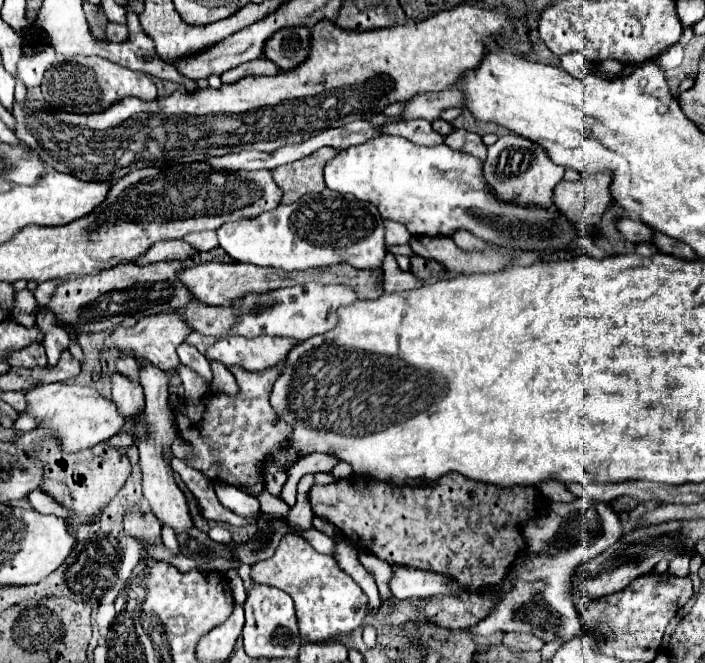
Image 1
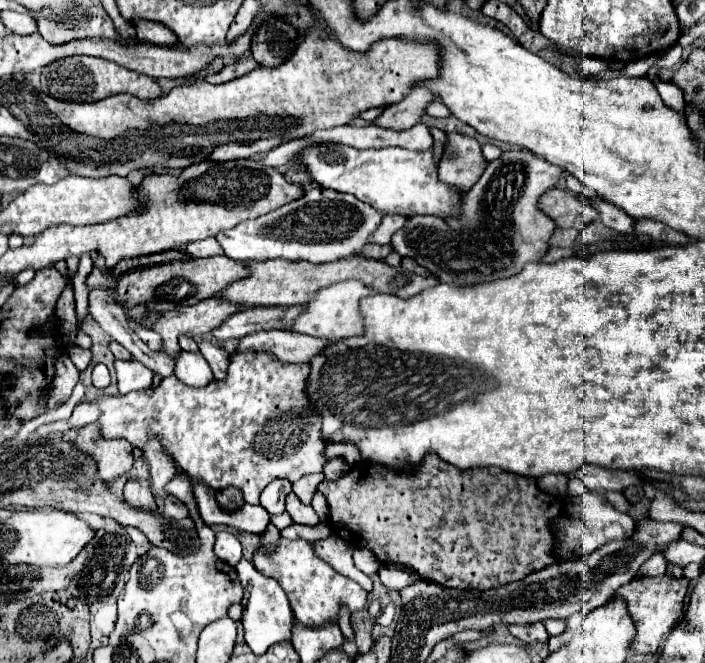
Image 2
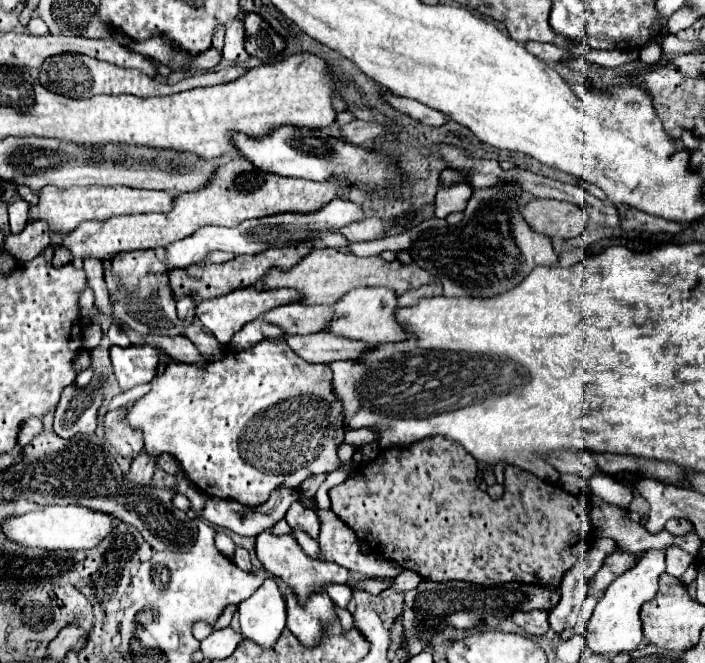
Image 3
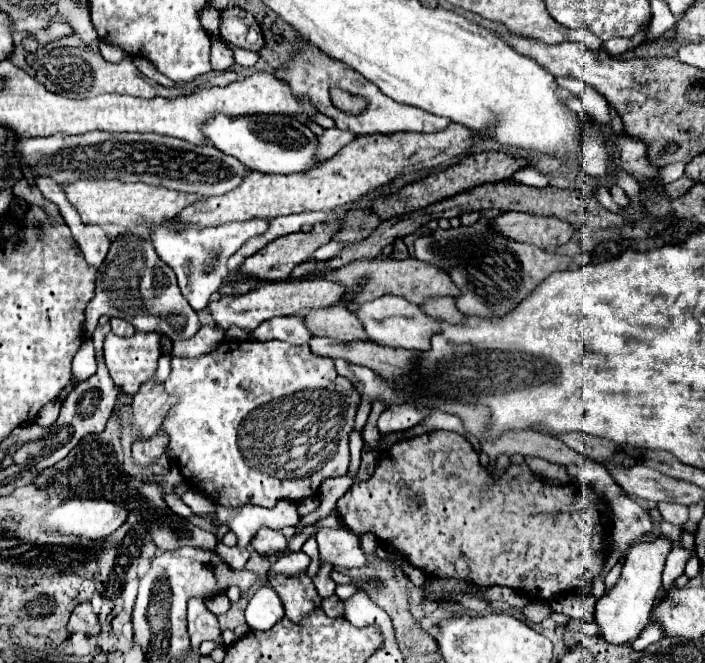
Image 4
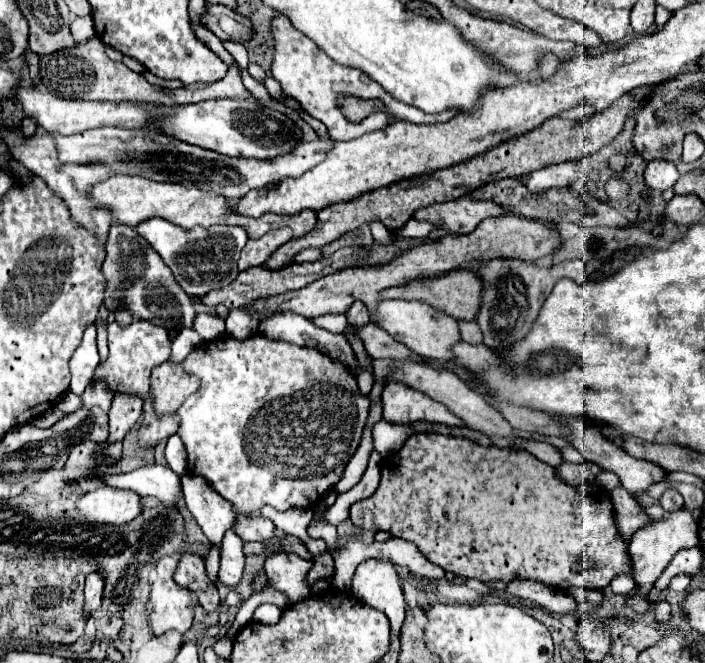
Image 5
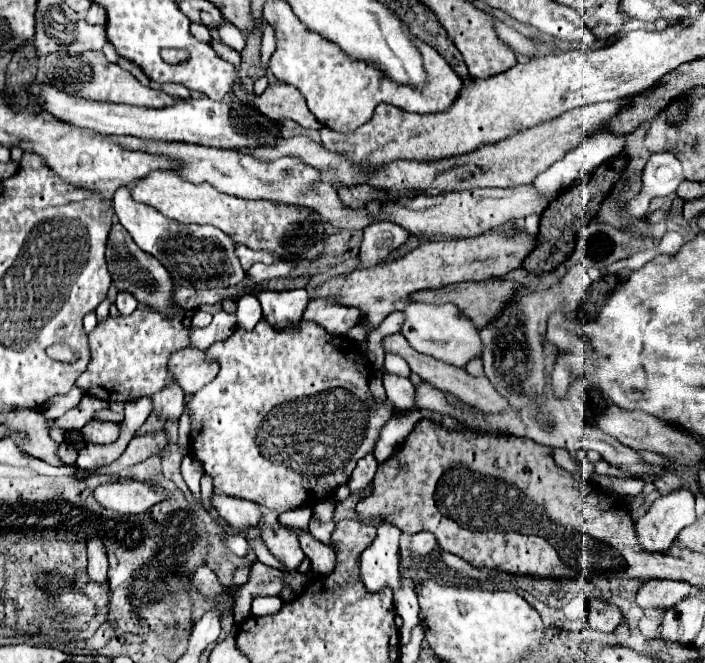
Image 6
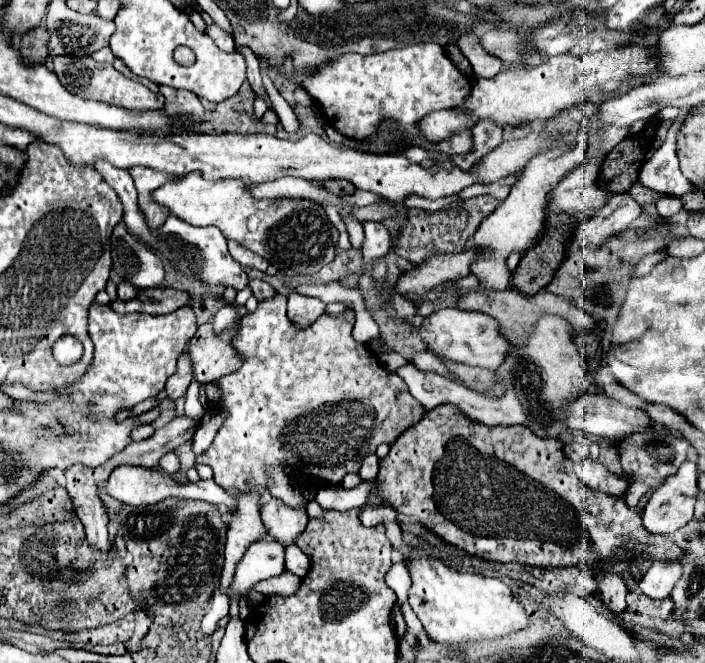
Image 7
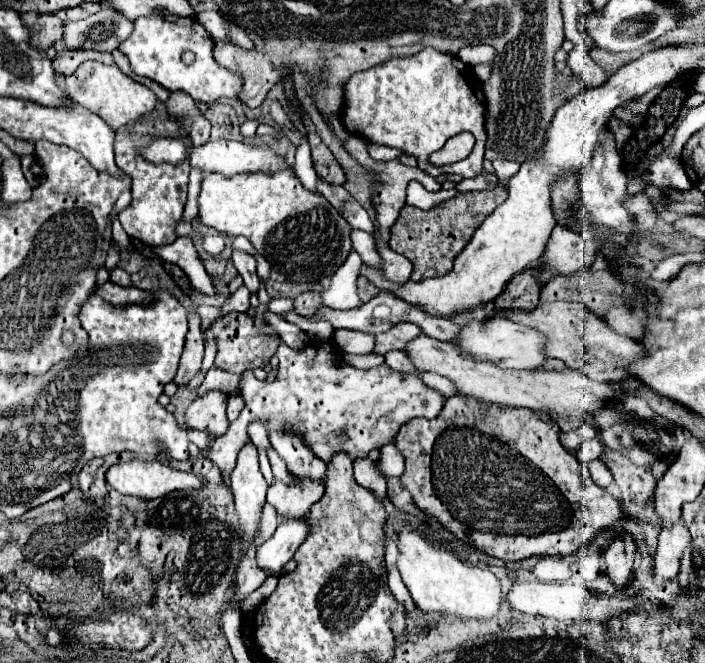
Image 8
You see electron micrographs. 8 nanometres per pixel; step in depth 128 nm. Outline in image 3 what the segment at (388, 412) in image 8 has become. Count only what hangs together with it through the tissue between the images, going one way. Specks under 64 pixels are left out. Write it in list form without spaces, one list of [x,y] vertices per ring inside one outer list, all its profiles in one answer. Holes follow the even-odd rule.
[[[262,340],[258,344],[254,344],[248,350],[242,352],[226,352],[222,360],[208,364],[206,368],[194,368],[190,364],[184,362],[172,362],[168,364],[166,372],[162,376],[156,376],[152,380],[152,390],[138,398],[132,406],[128,406],[122,412],[122,418],[136,430],[142,432],[144,436],[144,450],[148,454],[170,454],[178,460],[180,468],[184,470],[184,474],[208,496],[216,496],[216,498],[232,498],[244,506],[260,506],[268,500],[270,492],[278,486],[288,486],[288,488],[298,488],[308,476],[312,474],[320,474],[320,472],[332,472],[338,468],[338,458],[336,458],[336,450],[342,444],[344,438],[344,414],[342,414],[342,404],[336,400],[334,392],[332,392],[332,372],[326,364],[310,364],[304,362],[300,356],[296,356],[282,340],[274,342],[274,340]]]

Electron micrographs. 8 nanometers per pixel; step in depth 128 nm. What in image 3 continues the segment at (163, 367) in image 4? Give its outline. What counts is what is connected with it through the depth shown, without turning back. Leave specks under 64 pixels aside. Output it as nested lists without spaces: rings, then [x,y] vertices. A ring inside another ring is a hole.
[[[144,384],[144,386],[136,386],[136,388],[132,388],[131,390],[121,393],[112,399],[112,410],[131,401],[134,402],[138,400],[138,398],[140,398],[140,396],[144,396],[148,390],[150,390],[150,384]]]

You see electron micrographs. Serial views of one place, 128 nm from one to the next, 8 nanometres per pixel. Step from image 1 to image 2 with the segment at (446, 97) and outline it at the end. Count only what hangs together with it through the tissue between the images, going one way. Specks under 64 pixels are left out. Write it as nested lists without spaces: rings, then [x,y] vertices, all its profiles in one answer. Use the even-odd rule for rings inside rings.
[[[418,86],[412,88],[412,92],[398,104],[392,104],[384,110],[380,118],[376,118],[376,124],[382,128],[392,130],[408,130],[416,126],[422,116],[426,116],[426,106],[436,100],[436,94],[428,92],[428,88]]]

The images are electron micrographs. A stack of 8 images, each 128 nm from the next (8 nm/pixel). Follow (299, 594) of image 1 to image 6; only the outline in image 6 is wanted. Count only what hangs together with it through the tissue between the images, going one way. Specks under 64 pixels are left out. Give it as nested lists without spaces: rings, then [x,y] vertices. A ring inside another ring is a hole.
[[[212,494],[212,504],[216,506],[220,518],[224,518],[232,528],[242,532],[252,526],[258,526],[262,520],[262,508],[248,500]]]

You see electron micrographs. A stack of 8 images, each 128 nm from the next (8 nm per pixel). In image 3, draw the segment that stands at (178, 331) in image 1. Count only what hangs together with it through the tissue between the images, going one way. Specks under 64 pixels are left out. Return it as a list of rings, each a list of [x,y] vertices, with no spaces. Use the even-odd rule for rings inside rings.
[[[250,286],[250,288],[228,292],[226,296],[220,296],[220,298],[202,300],[196,306],[196,320],[204,328],[208,328],[216,336],[218,342],[228,344],[230,338],[234,336],[234,332],[238,332],[244,324],[256,320],[260,314],[264,314],[270,308],[276,308],[276,306],[282,306],[282,304],[288,304],[288,302],[296,302],[298,298],[300,298],[300,294],[298,292],[288,292],[288,288],[280,288],[280,290],[272,290],[272,292],[258,292],[256,288]]]

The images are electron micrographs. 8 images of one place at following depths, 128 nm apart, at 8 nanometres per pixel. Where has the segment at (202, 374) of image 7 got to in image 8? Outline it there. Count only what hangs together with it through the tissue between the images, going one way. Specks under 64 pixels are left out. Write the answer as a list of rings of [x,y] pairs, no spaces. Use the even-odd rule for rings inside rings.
[[[230,312],[226,316],[220,316],[210,324],[208,330],[216,338],[216,358],[214,358],[216,368],[230,372],[230,374],[242,374],[248,368],[264,368],[270,362],[278,346],[278,340],[274,338],[276,330],[256,332],[252,324],[254,324],[252,316],[246,316],[240,312]]]

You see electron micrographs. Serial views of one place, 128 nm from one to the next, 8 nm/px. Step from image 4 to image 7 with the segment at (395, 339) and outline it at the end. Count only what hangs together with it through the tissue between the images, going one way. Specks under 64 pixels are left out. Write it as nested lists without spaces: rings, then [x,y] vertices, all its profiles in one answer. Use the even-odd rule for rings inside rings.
[[[440,308],[438,312],[428,314],[418,328],[420,340],[430,352],[450,362],[460,362],[468,366],[480,366],[496,370],[508,352],[506,338],[498,332],[498,322],[480,312],[466,312],[458,308]]]

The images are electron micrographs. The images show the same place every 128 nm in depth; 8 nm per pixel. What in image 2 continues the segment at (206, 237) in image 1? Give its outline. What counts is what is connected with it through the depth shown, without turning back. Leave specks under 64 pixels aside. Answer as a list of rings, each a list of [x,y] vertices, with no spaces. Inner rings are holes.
[[[204,238],[204,240],[198,240],[198,242],[190,242],[186,246],[186,252],[190,256],[196,256],[196,258],[206,258],[206,256],[212,256],[212,254],[222,254],[222,248],[220,248],[216,238]]]

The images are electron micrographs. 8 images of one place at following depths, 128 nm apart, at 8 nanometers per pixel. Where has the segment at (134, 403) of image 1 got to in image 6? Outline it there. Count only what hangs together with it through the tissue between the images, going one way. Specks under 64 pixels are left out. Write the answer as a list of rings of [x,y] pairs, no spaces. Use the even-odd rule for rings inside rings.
[[[138,306],[130,316],[108,318],[98,322],[90,332],[92,360],[88,368],[76,380],[76,386],[86,394],[100,400],[138,400],[142,396],[152,396],[166,386],[166,362],[180,348],[188,346],[188,328],[182,324],[184,314],[166,318],[144,306]]]

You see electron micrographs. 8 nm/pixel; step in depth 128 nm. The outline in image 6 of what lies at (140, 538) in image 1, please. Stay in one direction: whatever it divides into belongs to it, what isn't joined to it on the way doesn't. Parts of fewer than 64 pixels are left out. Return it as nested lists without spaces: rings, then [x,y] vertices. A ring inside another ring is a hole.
[[[170,384],[168,388],[164,386],[158,394],[150,398],[152,402],[152,412],[156,412],[162,420],[178,420],[184,412],[184,394],[178,384]]]

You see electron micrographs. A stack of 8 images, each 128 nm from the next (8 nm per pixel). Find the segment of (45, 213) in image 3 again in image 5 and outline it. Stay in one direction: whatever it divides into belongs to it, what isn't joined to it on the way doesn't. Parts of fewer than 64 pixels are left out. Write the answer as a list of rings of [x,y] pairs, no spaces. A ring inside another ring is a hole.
[[[124,174],[110,176],[108,180],[94,184],[90,188],[90,200],[100,208],[110,210],[112,222],[128,224],[132,228],[142,224],[144,220],[162,218],[162,220],[168,220],[168,222],[172,222],[180,228],[186,228],[186,230],[194,228],[194,226],[210,228],[216,224],[238,224],[238,226],[246,228],[250,238],[260,238],[268,230],[284,226],[284,224],[294,230],[294,236],[304,236],[316,224],[316,212],[312,212],[312,210],[300,212],[296,216],[264,214],[260,218],[246,218],[246,216],[230,212],[226,198],[216,194],[216,192],[200,192],[198,188],[184,188],[184,186],[172,184],[172,182],[156,182],[156,180],[148,180],[148,178],[140,178],[140,176],[124,176]]]

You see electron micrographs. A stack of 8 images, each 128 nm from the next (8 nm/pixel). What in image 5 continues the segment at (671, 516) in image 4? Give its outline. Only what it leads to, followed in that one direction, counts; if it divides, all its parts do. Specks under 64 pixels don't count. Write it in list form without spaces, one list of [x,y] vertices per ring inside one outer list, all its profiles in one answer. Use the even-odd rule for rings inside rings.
[[[666,490],[660,498],[660,506],[666,512],[678,512],[684,506],[684,502],[682,502],[682,496],[676,490]]]

